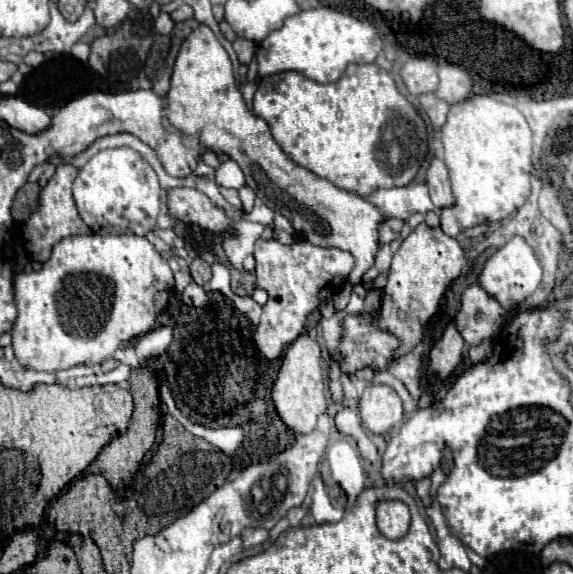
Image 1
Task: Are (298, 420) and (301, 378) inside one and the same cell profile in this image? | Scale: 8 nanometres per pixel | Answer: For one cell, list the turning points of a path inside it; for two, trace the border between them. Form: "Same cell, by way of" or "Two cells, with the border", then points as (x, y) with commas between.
Same cell, by way of (300, 399)

